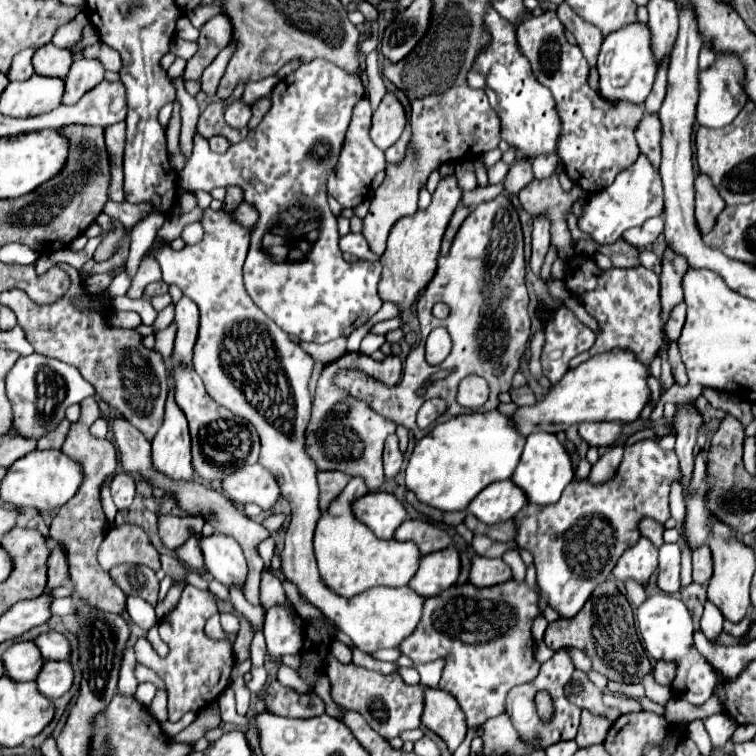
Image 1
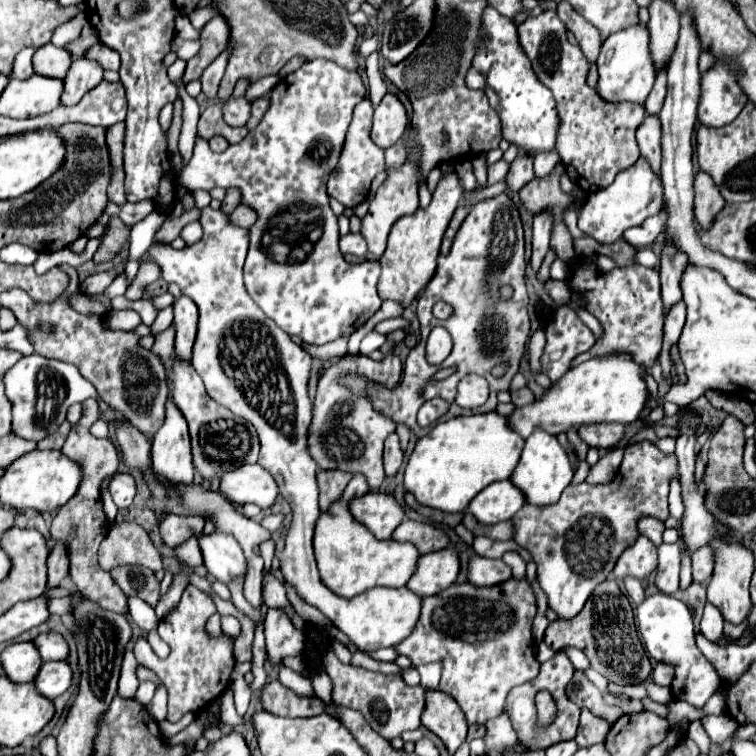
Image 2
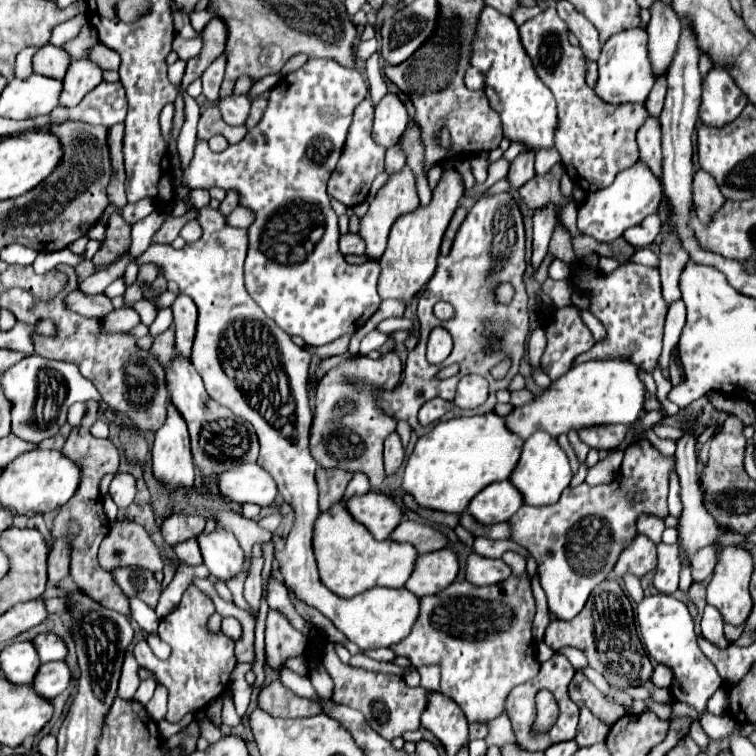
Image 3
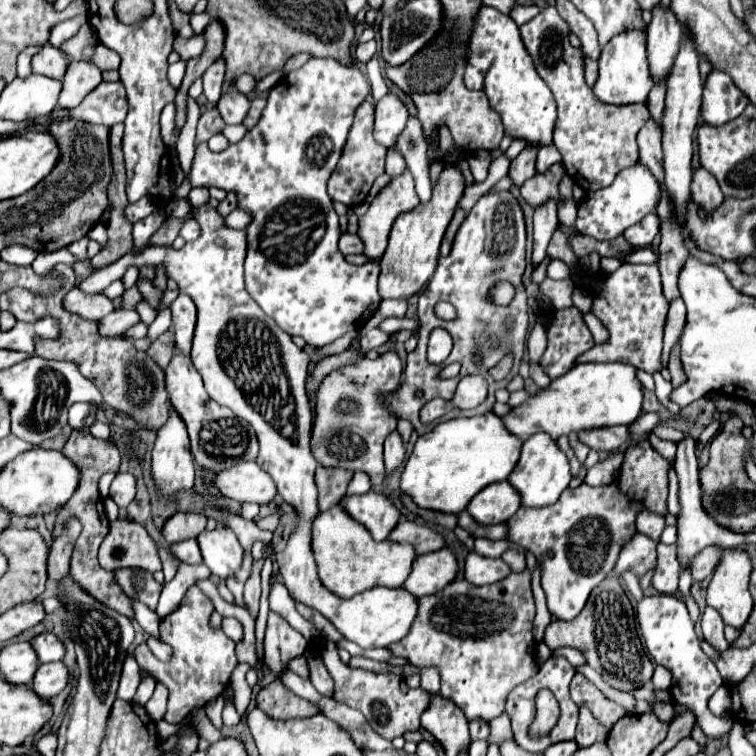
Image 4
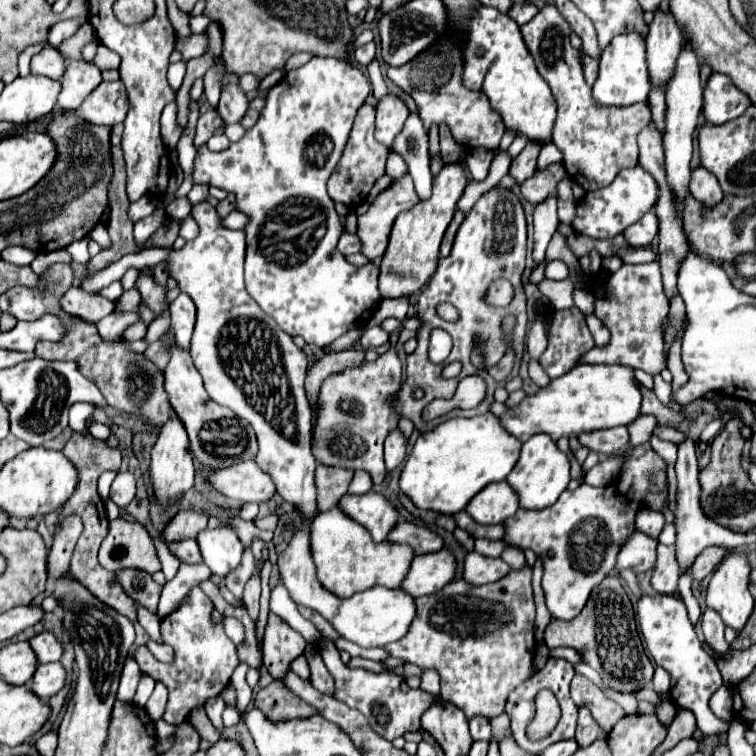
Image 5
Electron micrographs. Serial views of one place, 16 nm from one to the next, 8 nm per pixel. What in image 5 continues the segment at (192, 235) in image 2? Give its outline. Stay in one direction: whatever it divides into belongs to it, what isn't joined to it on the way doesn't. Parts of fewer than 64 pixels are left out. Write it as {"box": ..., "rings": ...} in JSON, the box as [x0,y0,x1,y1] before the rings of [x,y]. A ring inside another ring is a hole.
{"box":[180,216,198,240],"rings":[[[192,216],[184,218],[182,224],[180,224],[180,236],[184,240],[194,240],[198,236],[198,224],[192,220]]]}

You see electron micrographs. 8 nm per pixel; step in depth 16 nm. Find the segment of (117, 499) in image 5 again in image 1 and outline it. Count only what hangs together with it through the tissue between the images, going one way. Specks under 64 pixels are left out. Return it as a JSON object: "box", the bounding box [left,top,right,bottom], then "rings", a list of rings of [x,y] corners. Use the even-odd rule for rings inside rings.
{"box":[110,472,136,510],"rings":[[[124,472],[114,474],[114,478],[110,482],[110,492],[112,492],[114,504],[118,506],[118,510],[128,508],[132,504],[132,500],[134,500],[134,494],[136,494],[134,478],[130,474],[124,474]]]}

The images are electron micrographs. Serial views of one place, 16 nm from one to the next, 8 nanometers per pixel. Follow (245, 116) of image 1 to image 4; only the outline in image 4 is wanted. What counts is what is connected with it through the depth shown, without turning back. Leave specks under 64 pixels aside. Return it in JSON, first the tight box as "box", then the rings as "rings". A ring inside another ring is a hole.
{"box":[218,80,250,124],"rings":[[[230,80],[228,92],[224,92],[218,102],[218,110],[220,110],[222,120],[226,124],[242,124],[244,116],[248,114],[248,108],[250,108],[248,98],[242,92],[238,92],[236,80]]]}

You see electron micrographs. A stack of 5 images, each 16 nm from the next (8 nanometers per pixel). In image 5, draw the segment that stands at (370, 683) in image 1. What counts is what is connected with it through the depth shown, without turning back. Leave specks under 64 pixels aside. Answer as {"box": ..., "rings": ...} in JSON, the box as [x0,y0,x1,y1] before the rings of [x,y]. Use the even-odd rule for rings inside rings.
{"box":[320,640,436,740],"rings":[[[332,640],[320,642],[320,652],[324,658],[326,668],[336,680],[336,692],[334,696],[348,704],[350,708],[358,708],[368,720],[376,734],[380,734],[386,740],[394,740],[406,732],[420,730],[420,716],[436,702],[436,696],[418,690],[412,690],[406,680],[394,672],[370,672],[364,668],[348,668],[340,660],[340,652],[336,650]]]}

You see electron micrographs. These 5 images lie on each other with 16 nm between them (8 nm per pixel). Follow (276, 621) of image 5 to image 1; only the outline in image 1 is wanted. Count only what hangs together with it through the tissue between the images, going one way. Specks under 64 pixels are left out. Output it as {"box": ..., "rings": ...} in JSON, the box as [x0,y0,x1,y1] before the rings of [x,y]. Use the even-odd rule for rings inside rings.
{"box":[264,606,304,662],"rings":[[[276,606],[266,612],[264,622],[266,648],[274,662],[278,662],[286,654],[300,654],[304,644],[304,632],[296,626],[290,610],[286,606]]]}

